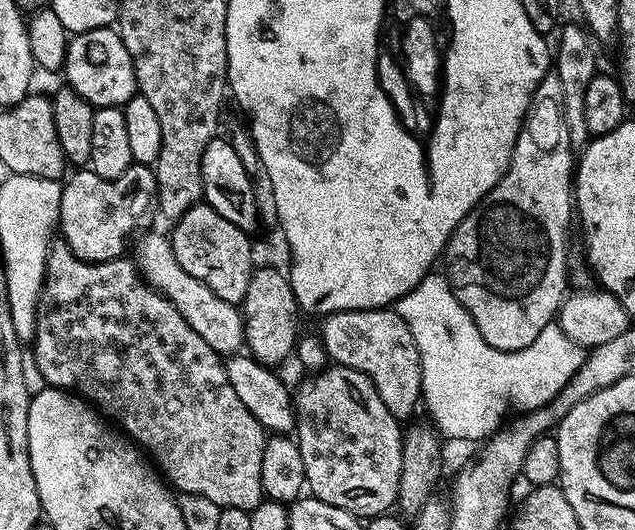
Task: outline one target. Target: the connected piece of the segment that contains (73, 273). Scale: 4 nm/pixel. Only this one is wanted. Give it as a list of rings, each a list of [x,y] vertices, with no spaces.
[[[51,241],[46,261],[46,275],[36,312],[36,332],[34,333],[32,349],[34,349],[34,362],[38,365],[38,374],[46,381],[43,383],[47,387],[77,392],[85,401],[97,407],[103,415],[109,416],[111,414],[119,422],[117,425],[153,459],[156,466],[156,461],[158,461],[159,467],[157,466],[157,469],[161,471],[165,481],[175,491],[184,494],[199,494],[212,500],[212,504],[223,508],[231,506],[248,511],[253,511],[254,507],[263,501],[264,495],[260,484],[260,460],[264,457],[267,431],[262,429],[256,416],[252,416],[252,412],[248,412],[248,408],[244,408],[240,396],[236,396],[236,388],[232,388],[232,384],[228,380],[228,372],[220,355],[208,344],[204,344],[204,339],[192,328],[192,324],[188,324],[188,320],[184,320],[182,313],[163,294],[158,293],[157,290],[153,290],[148,285],[129,257],[113,258],[107,262],[85,262],[70,251],[66,242]]]

